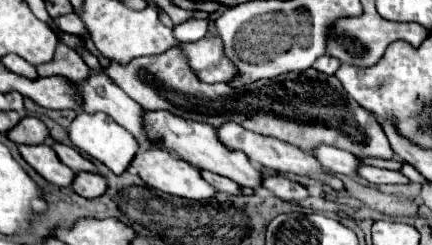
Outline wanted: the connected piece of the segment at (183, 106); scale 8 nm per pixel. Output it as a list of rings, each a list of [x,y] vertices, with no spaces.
[[[173,48],[159,56],[133,58],[127,64],[115,64],[111,60],[111,64],[105,68],[105,74],[111,76],[111,80],[137,104],[149,110],[169,110],[175,116],[207,122],[215,128],[233,120],[251,132],[279,138],[301,148],[303,152],[311,152],[315,146],[327,144],[359,156],[361,164],[377,168],[399,172],[405,164],[399,160],[399,156],[395,156],[383,128],[377,124],[373,114],[355,100],[349,100],[335,76],[327,76],[313,68],[299,74],[289,72],[271,80],[257,80],[245,88],[233,90],[229,84],[203,84],[191,72],[185,56]]]

